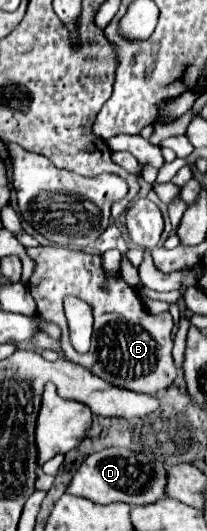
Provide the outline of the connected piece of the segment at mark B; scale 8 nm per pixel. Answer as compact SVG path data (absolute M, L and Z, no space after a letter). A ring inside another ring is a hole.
M36 246L26 248L26 254L34 260L34 272L28 280L28 288L36 300L38 312L44 320L54 322L62 328L62 352L68 360L88 368L102 380L142 394L158 394L166 390L174 378L176 368L172 360L172 314L164 312L152 316L140 298L124 280L106 280L102 272L102 256L88 254L58 246ZM64 296L78 296L94 308L94 336L92 346L86 354L78 354L66 338L66 316L62 308Z

